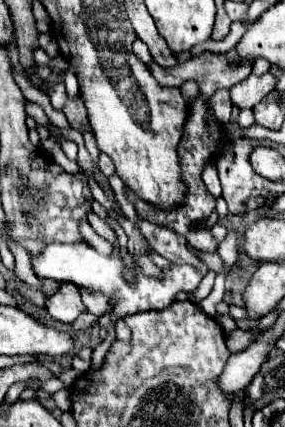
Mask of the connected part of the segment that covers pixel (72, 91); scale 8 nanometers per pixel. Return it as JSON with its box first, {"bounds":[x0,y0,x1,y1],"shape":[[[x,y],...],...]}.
{"bounds":[65,70,79,98],"shape":[[[65,70],[65,86],[67,86],[69,98],[77,98],[79,96],[79,82],[77,82],[77,76],[71,70]]]}

